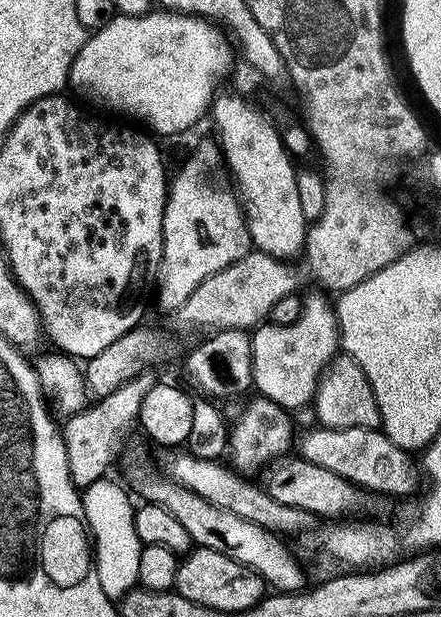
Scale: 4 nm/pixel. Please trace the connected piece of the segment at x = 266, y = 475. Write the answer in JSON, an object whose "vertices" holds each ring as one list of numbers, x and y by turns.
{"vertices":[[301,455,278,457,261,470,260,488,276,503,284,503,288,507,296,507,300,511,308,511,315,518,334,517,330,519,346,519,354,508,366,509,371,498,367,490,359,489,351,481,345,481,333,471,324,471,324,467,316,467,308,463]]}

